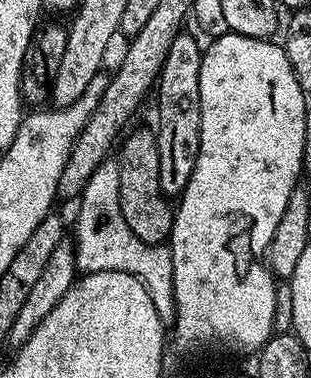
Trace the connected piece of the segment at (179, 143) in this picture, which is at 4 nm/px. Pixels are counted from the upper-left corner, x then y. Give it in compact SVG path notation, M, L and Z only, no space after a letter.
M182 32L171 40L171 49L167 52L167 60L163 60L161 75L157 78L155 98L157 94L157 126L155 133L159 144L159 186L165 197L170 200L180 199L181 193L191 180L191 172L195 172L195 160L201 151L201 101L199 100L199 68L203 53L202 43L197 43L196 33Z

